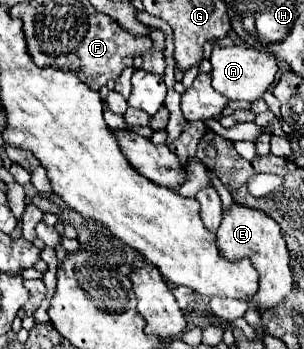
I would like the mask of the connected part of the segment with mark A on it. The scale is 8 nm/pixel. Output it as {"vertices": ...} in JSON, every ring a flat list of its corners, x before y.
{"vertices":[[235,45,235,47,215,47,211,53,211,65,213,65,213,87,233,99,233,101,257,101,263,97,263,93,271,87,271,83,275,81,275,73,279,69,275,55,269,55,265,51,255,51,255,49,247,49,243,45]]}

